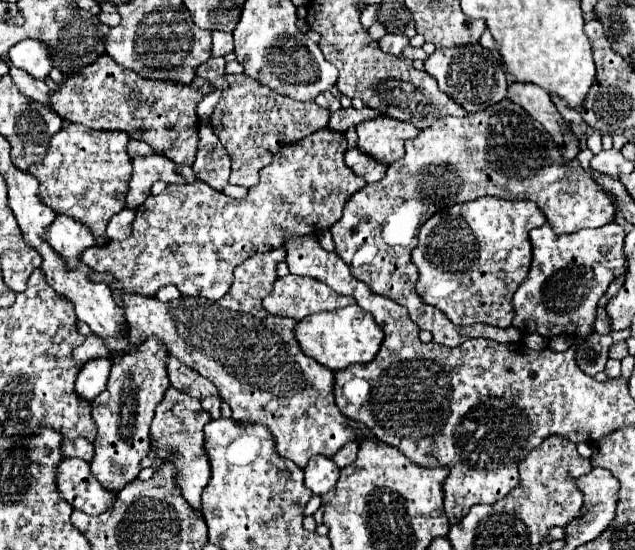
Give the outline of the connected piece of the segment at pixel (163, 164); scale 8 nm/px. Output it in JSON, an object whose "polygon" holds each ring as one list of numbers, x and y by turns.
{"polygon":[[160,154,136,156,136,158,132,158,132,166,134,166,134,174,132,174,130,190,126,196,128,208,140,206,150,196,150,188,156,180,164,180,168,184,184,182,184,178,176,172,174,162]]}

